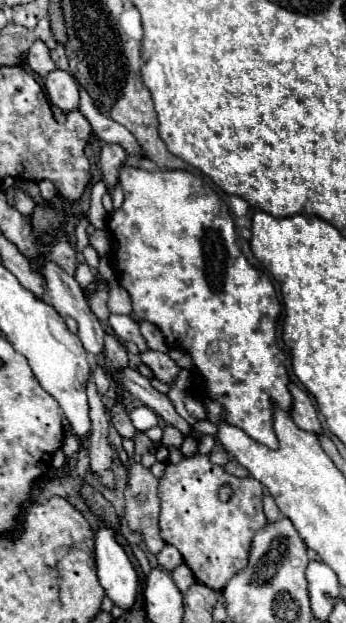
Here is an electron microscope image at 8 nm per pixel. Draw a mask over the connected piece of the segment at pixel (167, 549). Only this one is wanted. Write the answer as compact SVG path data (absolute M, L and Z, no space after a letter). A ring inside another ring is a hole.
M166 544L156 558L158 558L158 566L164 568L164 570L168 570L168 572L172 572L176 566L180 566L184 562L182 554L172 544Z

